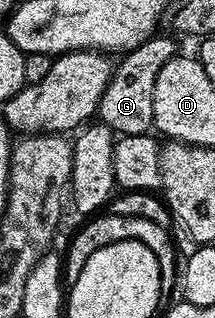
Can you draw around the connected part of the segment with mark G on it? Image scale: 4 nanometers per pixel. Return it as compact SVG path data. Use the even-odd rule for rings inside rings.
M154 34L139 46L128 49L116 61L113 77L107 82L107 90L103 90L103 98L97 107L100 123L108 125L115 134L144 136L153 128L155 78L159 78L159 70L163 70L163 66L167 66L171 57L179 52L171 37L161 35Z

